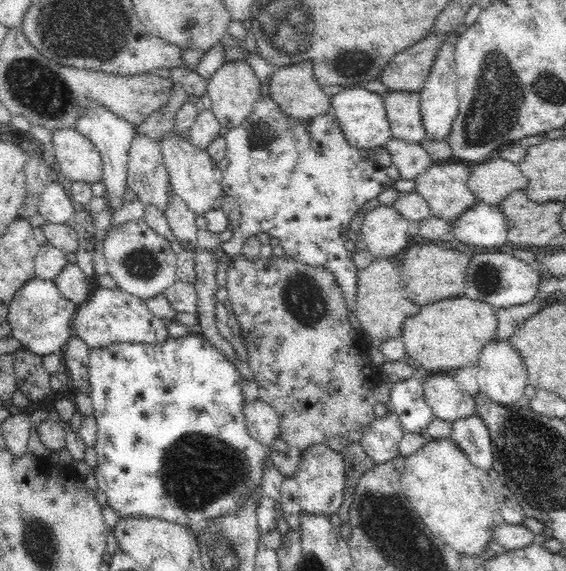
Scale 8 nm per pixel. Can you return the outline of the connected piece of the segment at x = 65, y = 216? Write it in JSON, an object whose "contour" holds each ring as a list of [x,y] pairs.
{"contour":[[[62,179],[54,181],[41,196],[38,211],[46,222],[66,224],[76,211],[78,206],[69,197],[66,186]]]}

